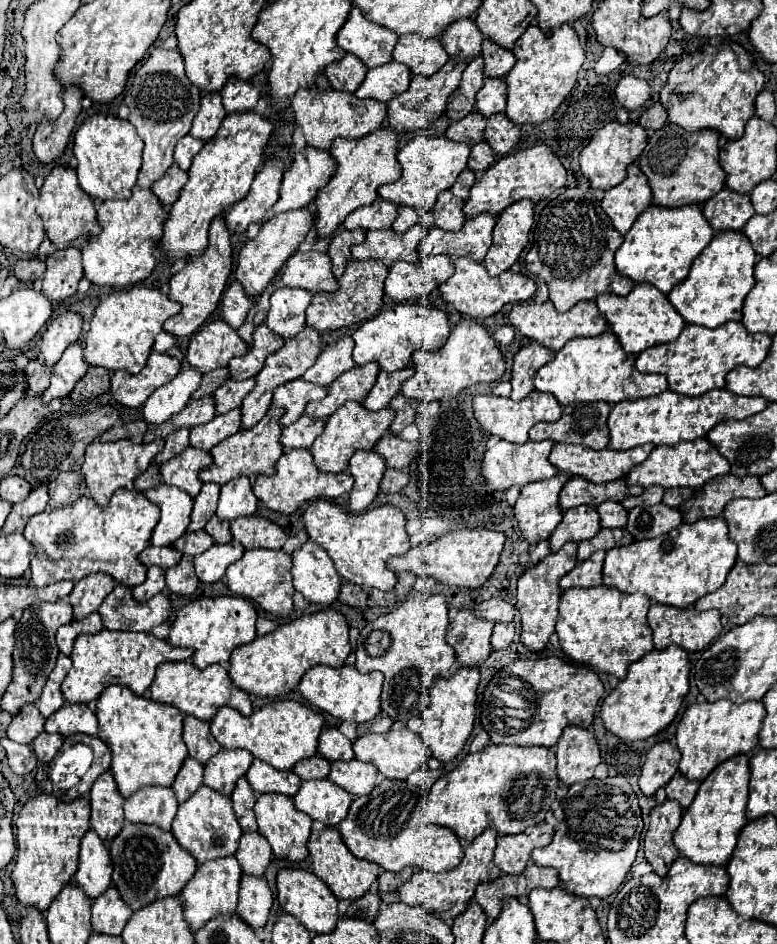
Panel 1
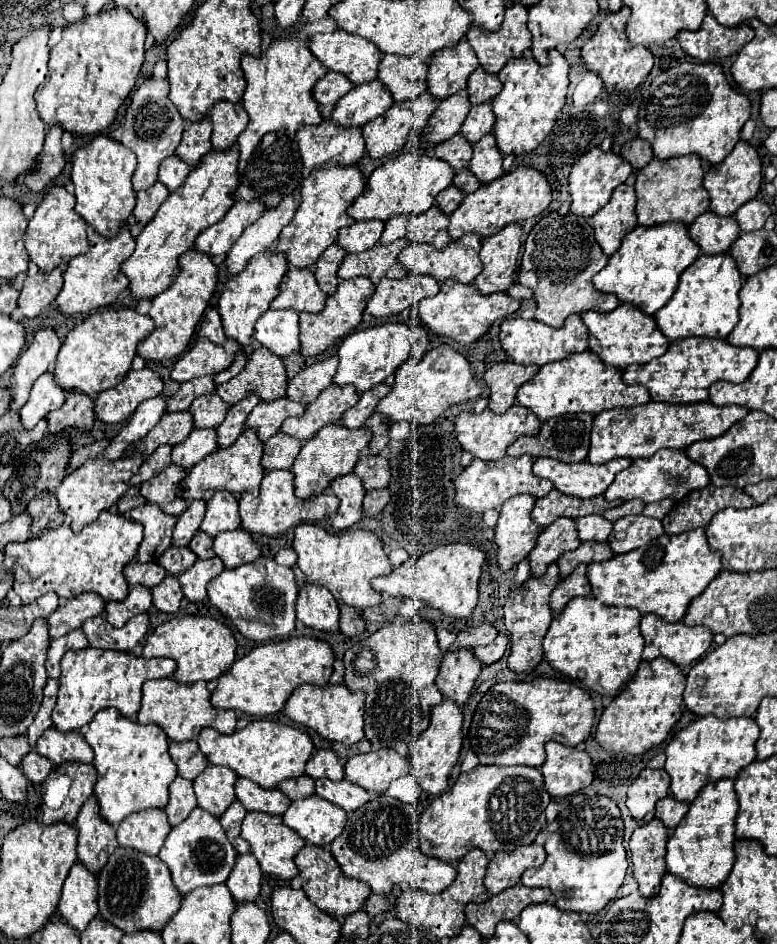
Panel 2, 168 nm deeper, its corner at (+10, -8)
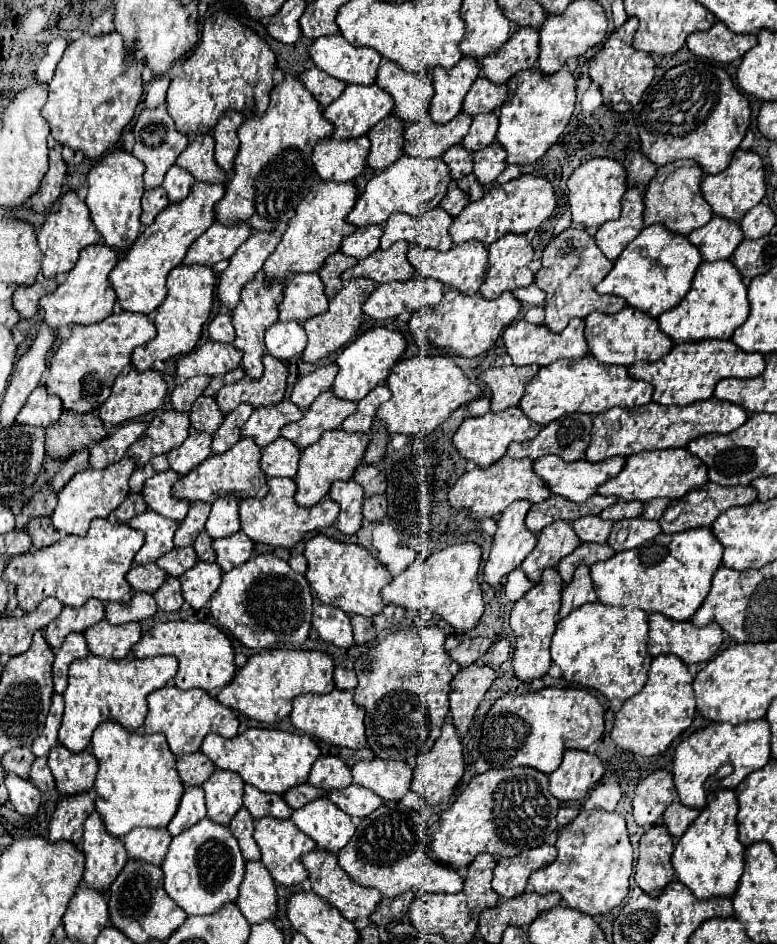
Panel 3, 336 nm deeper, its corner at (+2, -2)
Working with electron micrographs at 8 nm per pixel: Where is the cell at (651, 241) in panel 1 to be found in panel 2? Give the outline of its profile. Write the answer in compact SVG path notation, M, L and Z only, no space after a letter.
M670 222L664 226L636 226L622 240L616 254L610 256L606 268L594 276L594 286L600 292L616 294L620 302L632 302L646 314L656 314L676 292L682 270L700 256L700 248L692 242L688 226Z

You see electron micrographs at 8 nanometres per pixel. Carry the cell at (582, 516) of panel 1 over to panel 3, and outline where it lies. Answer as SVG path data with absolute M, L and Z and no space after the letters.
M558 520L538 534L536 548L532 550L532 554L524 560L524 564L520 568L526 572L528 580L538 584L542 570L556 568L558 562L564 556L568 556L578 544L580 544L580 540L572 532L572 524Z

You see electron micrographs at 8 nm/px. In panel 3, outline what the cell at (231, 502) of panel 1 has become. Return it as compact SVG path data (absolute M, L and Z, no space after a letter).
M222 496L212 504L210 518L206 522L206 532L212 540L232 536L240 530L238 520L238 500L234 496Z

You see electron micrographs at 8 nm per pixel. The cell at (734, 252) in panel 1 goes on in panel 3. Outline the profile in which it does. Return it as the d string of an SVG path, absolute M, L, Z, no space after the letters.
M730 260L718 262L702 262L694 274L692 288L684 296L684 300L672 308L668 314L658 318L660 330L672 338L672 342L700 342L706 338L730 340L734 330L746 322L750 314L750 304L746 298L746 284L740 272L732 266Z

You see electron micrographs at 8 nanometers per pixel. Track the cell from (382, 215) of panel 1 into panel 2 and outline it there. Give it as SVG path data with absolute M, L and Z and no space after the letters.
M360 220L352 226L338 230L338 244L350 252L368 250L378 242L382 228L384 228L384 222L380 220Z

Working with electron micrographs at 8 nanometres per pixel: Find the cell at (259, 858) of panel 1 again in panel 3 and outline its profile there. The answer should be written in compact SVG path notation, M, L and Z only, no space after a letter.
M248 862L246 874L240 884L240 896L236 898L236 906L248 920L248 924L260 924L266 920L274 920L278 912L276 904L276 886L268 876L268 870L262 862Z

